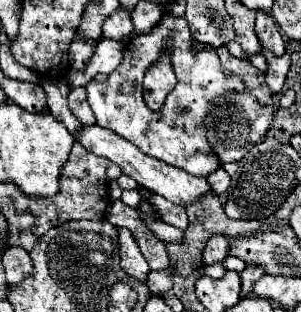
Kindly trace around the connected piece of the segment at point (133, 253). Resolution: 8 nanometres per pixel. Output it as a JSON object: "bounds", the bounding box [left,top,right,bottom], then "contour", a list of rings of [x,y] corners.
{"bounds":[119,229,149,283],"contour":[[[119,229],[119,253],[121,253],[121,269],[129,277],[147,283],[149,265],[147,265],[145,257],[141,255],[139,245],[133,239],[133,235],[129,233],[129,229]]]}

